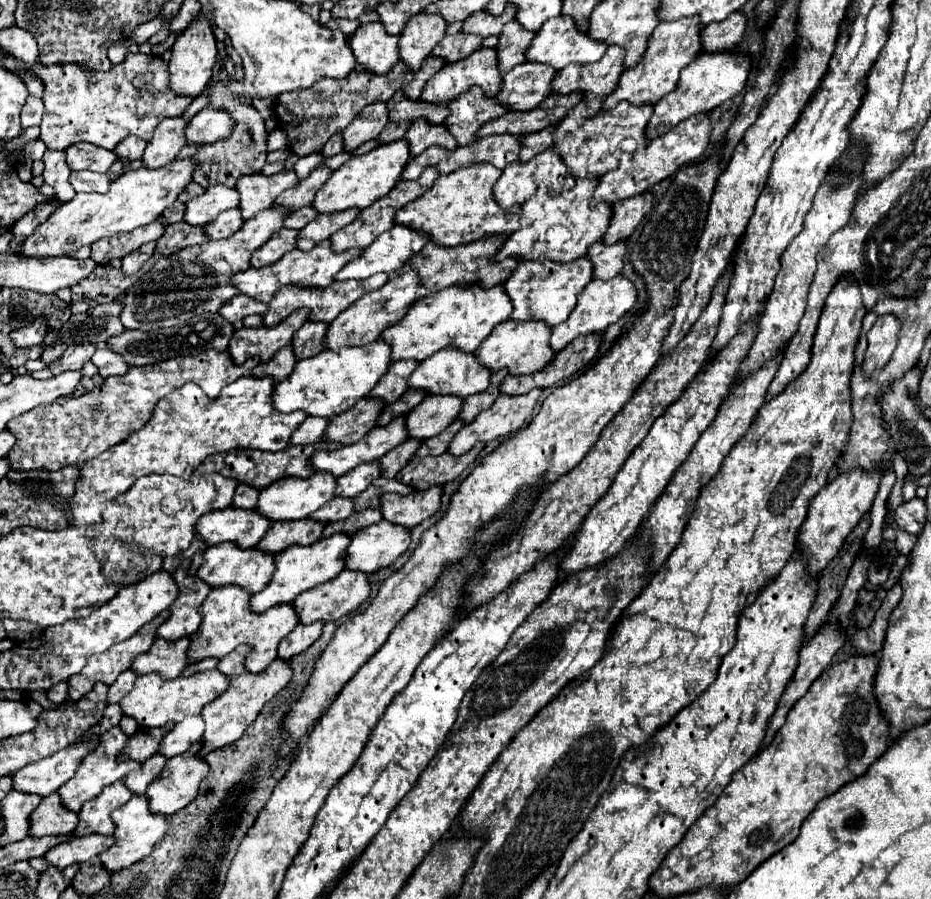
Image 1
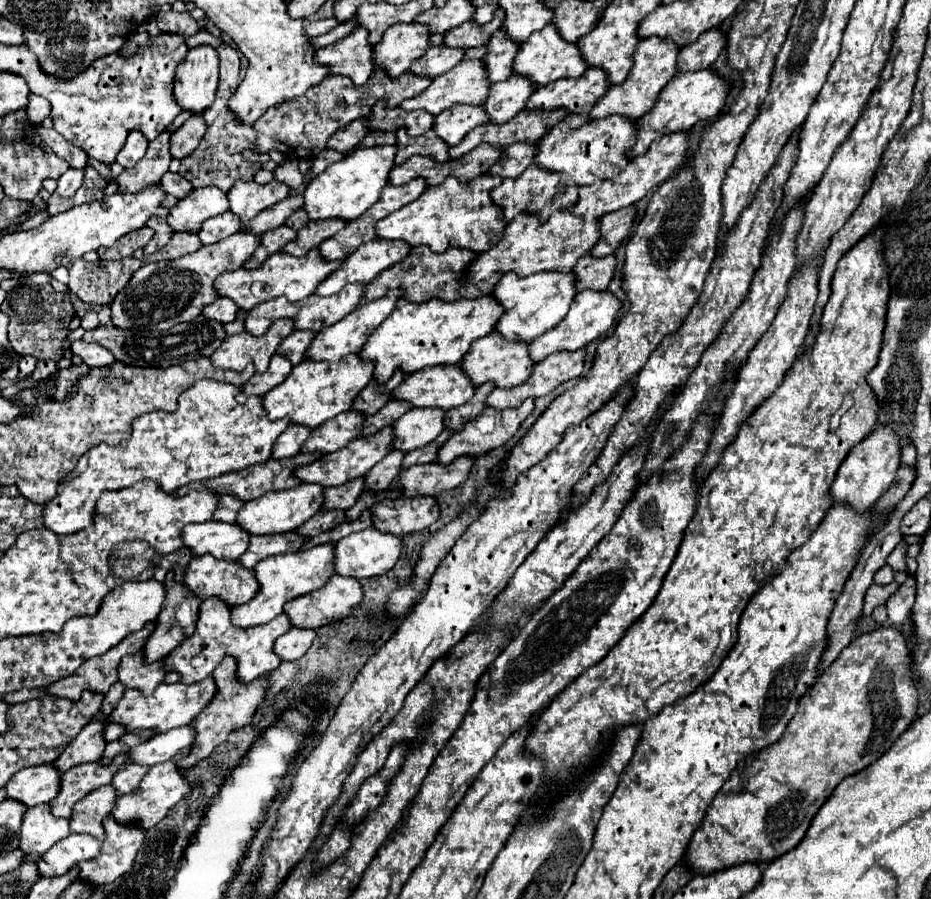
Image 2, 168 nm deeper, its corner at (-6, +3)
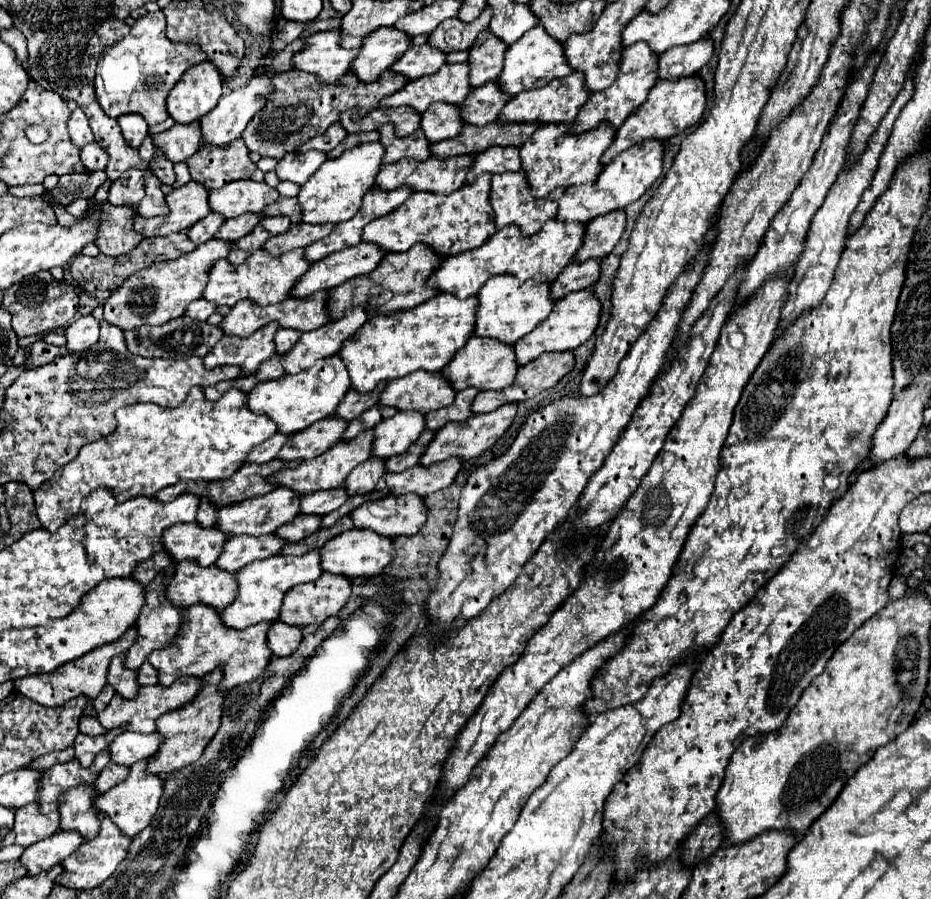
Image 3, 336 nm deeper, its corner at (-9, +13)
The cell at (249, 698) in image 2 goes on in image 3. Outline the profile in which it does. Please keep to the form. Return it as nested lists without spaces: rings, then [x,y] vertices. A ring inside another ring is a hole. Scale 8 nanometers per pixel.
[[[218,666],[216,670],[212,670],[204,678],[204,688],[192,702],[188,702],[186,706],[182,706],[178,710],[168,712],[168,714],[158,718],[158,722],[156,722],[158,732],[166,740],[160,746],[160,750],[156,752],[156,756],[150,758],[150,772],[152,774],[168,774],[168,772],[180,770],[180,768],[196,762],[202,756],[206,744],[214,738],[216,730],[220,728],[220,720],[222,720],[222,700],[224,700],[224,694],[218,690],[220,680],[222,680],[222,668]]]

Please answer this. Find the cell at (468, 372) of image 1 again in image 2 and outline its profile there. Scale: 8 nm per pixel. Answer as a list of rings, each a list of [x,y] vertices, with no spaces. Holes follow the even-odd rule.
[[[459,364],[425,368],[421,372],[405,376],[405,380],[399,384],[399,388],[393,390],[395,400],[405,400],[417,408],[443,408],[443,410],[463,406],[467,400],[473,398],[473,394],[475,394],[475,386],[469,382],[469,376],[459,368]]]

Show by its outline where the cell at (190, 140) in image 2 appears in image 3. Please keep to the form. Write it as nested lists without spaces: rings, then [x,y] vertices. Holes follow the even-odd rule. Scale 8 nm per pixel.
[[[174,124],[170,130],[156,134],[154,144],[164,150],[164,156],[170,162],[184,162],[190,158],[202,144],[200,138],[200,124]]]

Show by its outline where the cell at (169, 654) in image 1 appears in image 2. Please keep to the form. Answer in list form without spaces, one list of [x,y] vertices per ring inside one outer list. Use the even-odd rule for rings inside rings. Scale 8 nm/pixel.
[[[143,652],[125,656],[121,660],[117,672],[119,672],[119,682],[125,688],[137,688],[143,692],[143,696],[149,696],[161,684],[163,676],[165,676],[161,660],[147,666],[143,662]]]

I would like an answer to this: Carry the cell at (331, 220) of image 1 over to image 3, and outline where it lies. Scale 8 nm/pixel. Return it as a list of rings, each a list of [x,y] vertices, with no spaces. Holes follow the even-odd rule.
[[[300,222],[300,224],[292,224],[290,230],[286,234],[280,234],[280,236],[272,236],[268,238],[264,250],[268,250],[270,254],[284,254],[288,250],[294,250],[294,248],[306,248],[310,246],[312,242],[328,236],[332,232],[334,224],[306,224],[306,222]]]

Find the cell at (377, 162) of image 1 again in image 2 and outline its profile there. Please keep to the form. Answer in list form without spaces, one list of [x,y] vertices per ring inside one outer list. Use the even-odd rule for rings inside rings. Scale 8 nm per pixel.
[[[371,146],[359,148],[347,158],[331,164],[323,174],[319,174],[309,186],[305,188],[305,212],[311,220],[355,220],[367,208],[371,208],[379,200],[379,192],[387,186],[387,174],[393,168],[395,160],[395,146]]]

